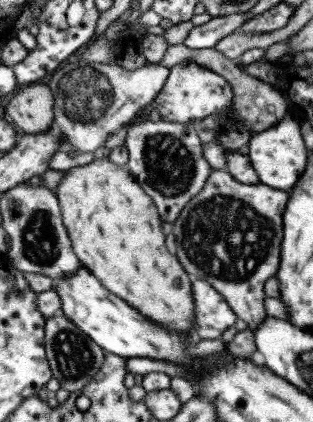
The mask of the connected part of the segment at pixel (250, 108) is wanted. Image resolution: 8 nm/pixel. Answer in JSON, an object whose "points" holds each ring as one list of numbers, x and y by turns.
{"points":[[170,48,166,50,164,58,159,62,162,68,170,70,172,67,183,63,185,60,195,62,202,68,221,75,230,83,234,91,234,102,232,108,240,123,244,124,252,133,266,131,266,129,275,126,290,111,291,106,276,87,263,82,262,80,247,75,236,65,236,61,228,60,224,55,214,49,208,50,188,50,185,48]]}

